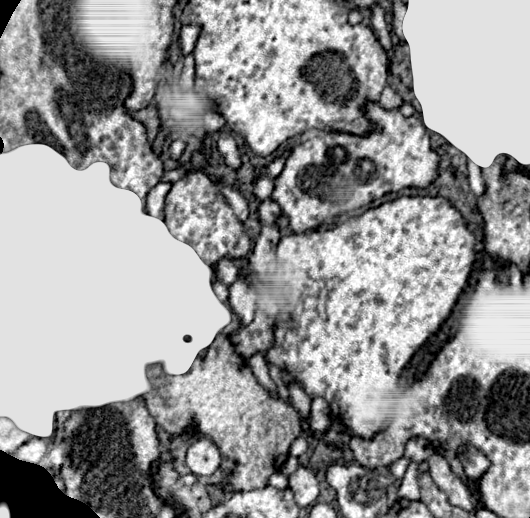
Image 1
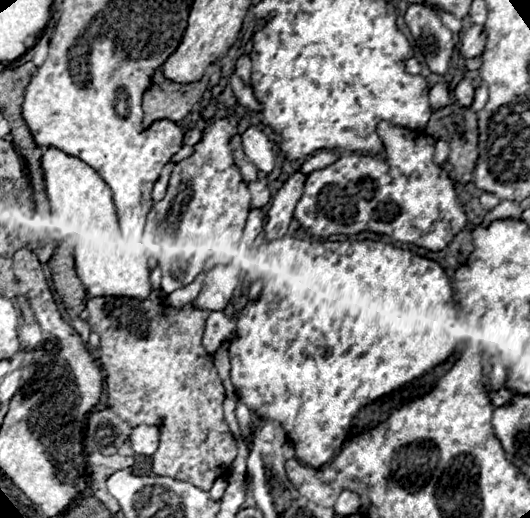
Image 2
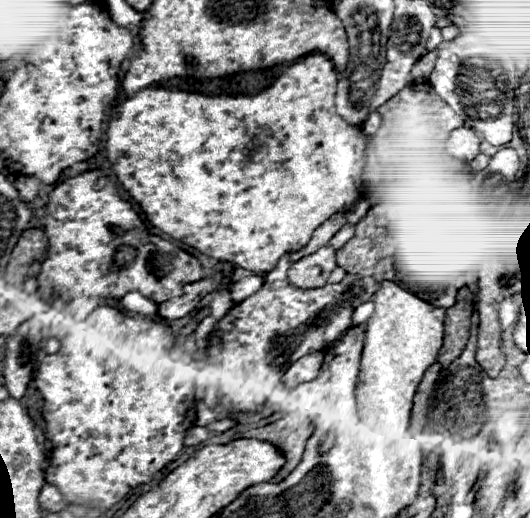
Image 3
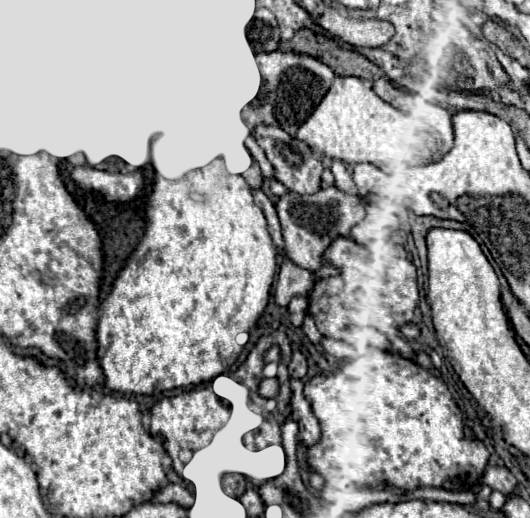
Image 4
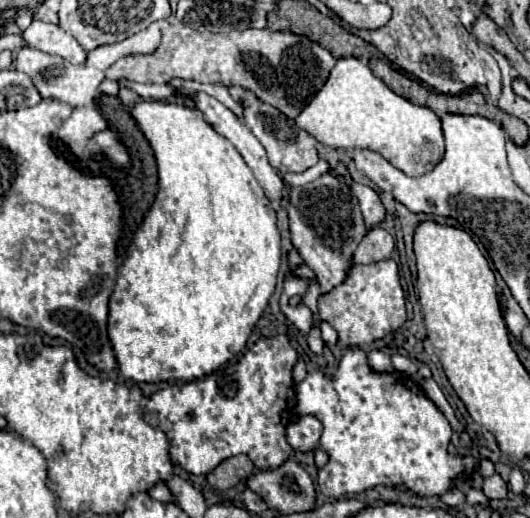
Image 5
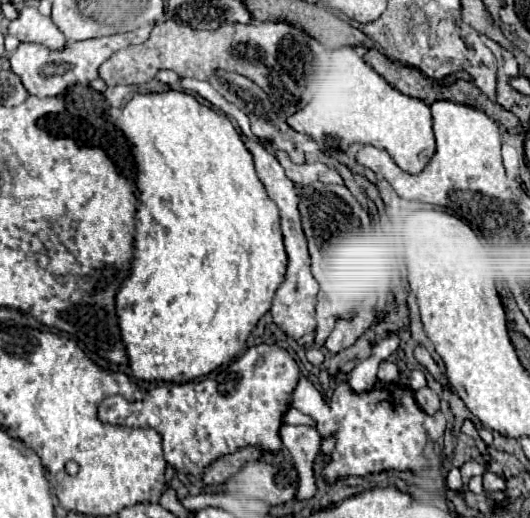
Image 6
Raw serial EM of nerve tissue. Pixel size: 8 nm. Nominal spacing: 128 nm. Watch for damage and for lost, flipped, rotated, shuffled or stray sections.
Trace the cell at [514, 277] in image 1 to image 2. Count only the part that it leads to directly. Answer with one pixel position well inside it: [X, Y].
[499, 397]

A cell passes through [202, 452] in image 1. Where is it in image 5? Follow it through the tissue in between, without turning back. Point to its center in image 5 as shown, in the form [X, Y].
[56, 79]

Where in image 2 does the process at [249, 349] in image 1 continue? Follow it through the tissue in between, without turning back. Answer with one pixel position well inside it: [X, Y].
[219, 329]

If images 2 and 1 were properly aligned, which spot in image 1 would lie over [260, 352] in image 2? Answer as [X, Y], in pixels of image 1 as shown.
[281, 350]

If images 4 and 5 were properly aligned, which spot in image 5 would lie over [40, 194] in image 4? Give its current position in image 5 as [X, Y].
[43, 184]

